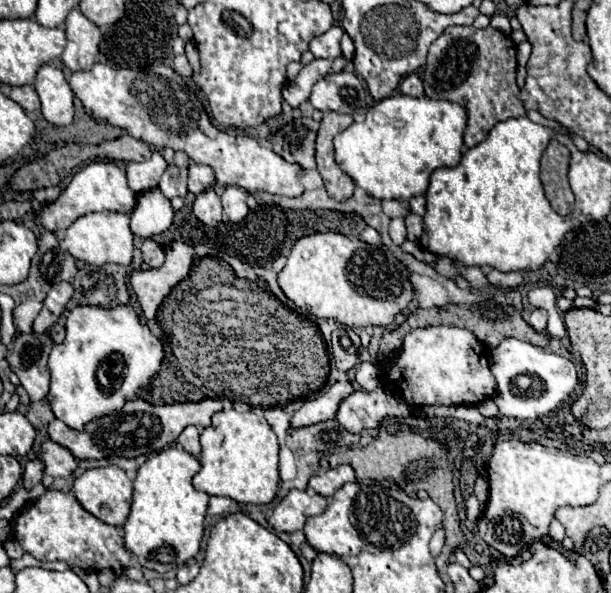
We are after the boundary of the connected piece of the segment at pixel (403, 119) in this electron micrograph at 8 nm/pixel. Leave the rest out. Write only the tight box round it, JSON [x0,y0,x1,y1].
[334,94,466,200]

